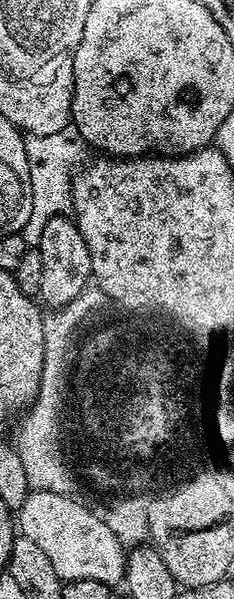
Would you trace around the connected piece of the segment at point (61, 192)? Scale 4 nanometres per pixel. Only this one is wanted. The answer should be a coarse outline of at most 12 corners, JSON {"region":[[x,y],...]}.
{"region":[[70,124],[27,135],[32,211],[22,235],[40,244],[50,219],[72,210],[86,143]]}

